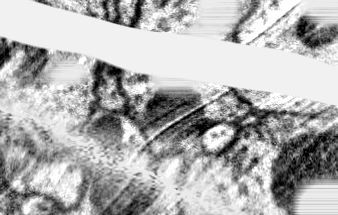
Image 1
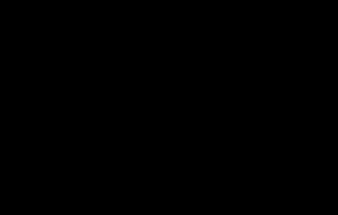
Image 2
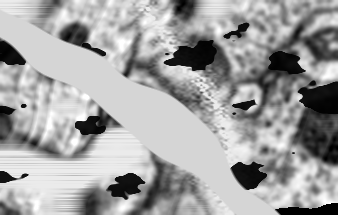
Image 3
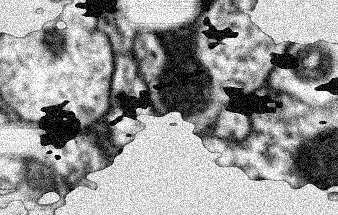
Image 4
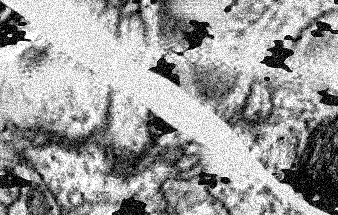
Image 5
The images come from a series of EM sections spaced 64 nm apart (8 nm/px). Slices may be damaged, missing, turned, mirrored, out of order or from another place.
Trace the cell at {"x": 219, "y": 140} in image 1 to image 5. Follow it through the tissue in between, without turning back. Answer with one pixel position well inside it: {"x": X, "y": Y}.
{"x": 259, "y": 106}

